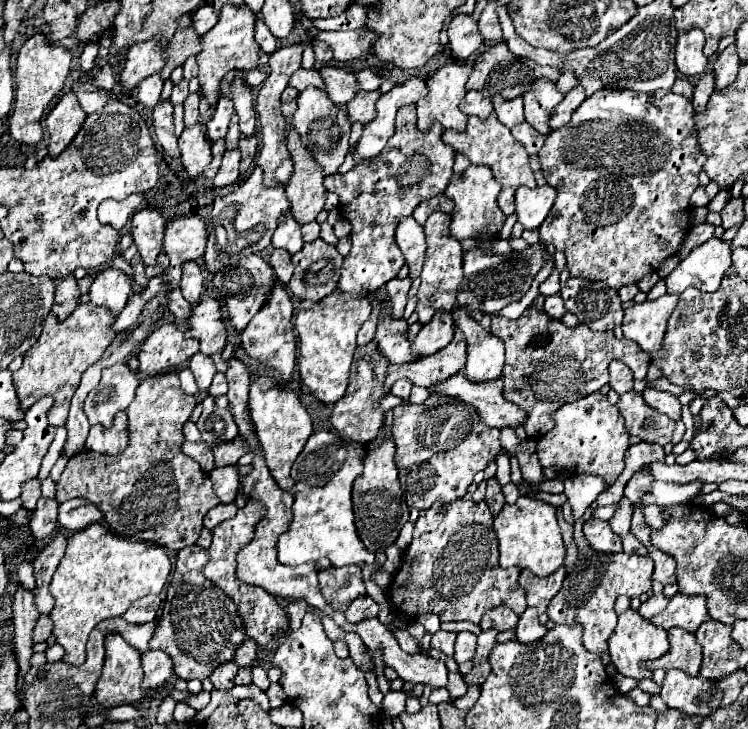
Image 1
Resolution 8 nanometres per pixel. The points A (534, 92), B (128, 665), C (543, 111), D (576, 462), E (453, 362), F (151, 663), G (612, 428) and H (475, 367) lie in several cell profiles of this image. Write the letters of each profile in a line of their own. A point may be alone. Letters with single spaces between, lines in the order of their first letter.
A C
B
D G
E
F
H

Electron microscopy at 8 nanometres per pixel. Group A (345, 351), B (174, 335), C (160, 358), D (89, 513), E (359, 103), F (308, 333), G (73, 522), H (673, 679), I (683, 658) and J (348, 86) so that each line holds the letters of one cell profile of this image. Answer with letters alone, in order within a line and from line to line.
A F
B C
D G
E
H
I
J

